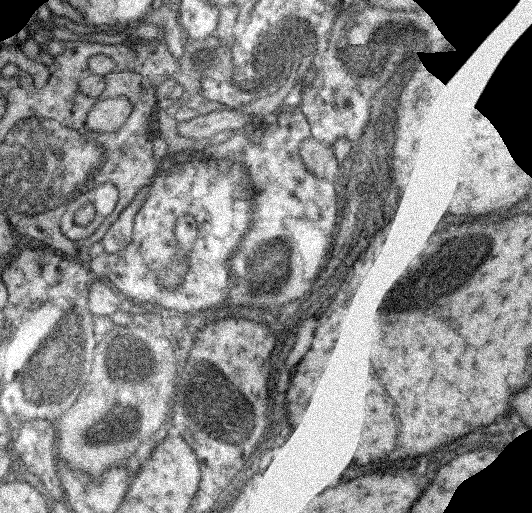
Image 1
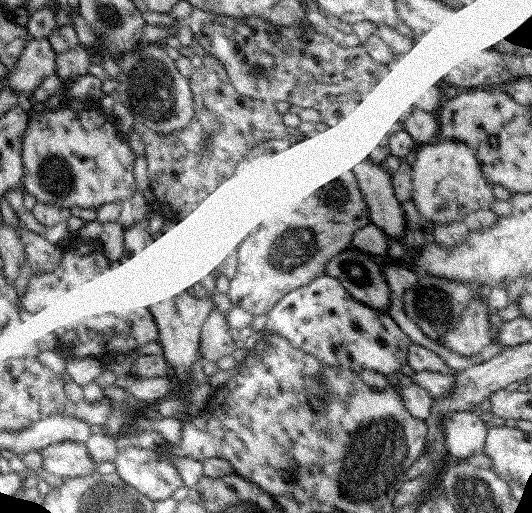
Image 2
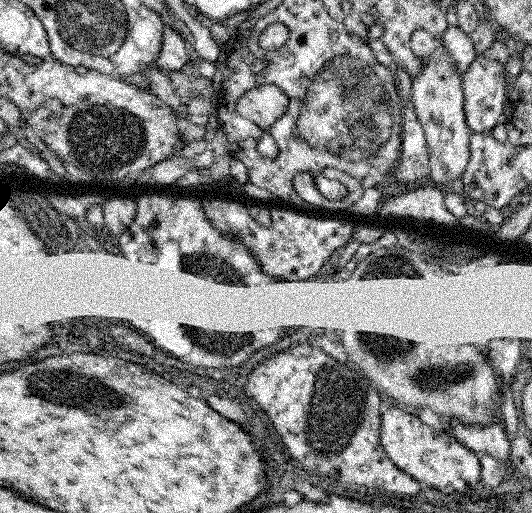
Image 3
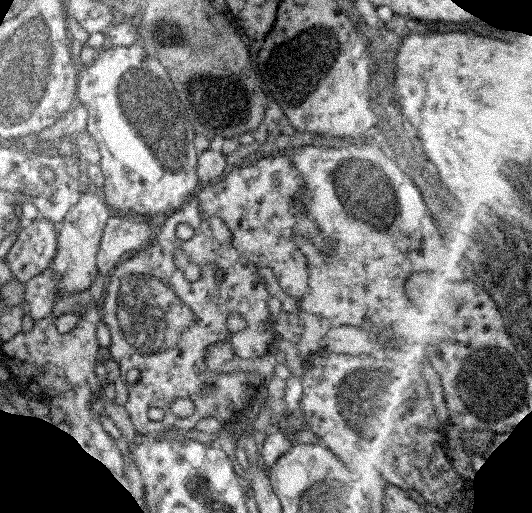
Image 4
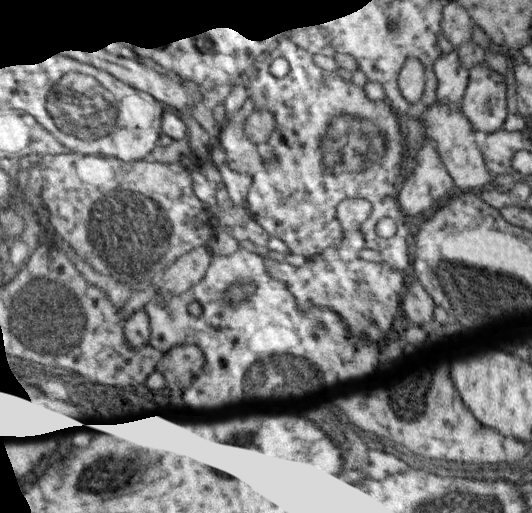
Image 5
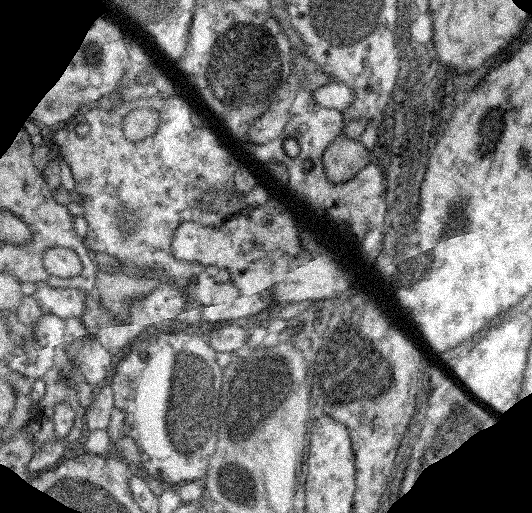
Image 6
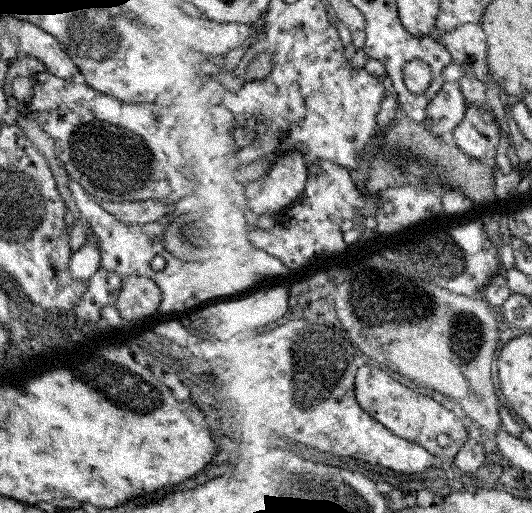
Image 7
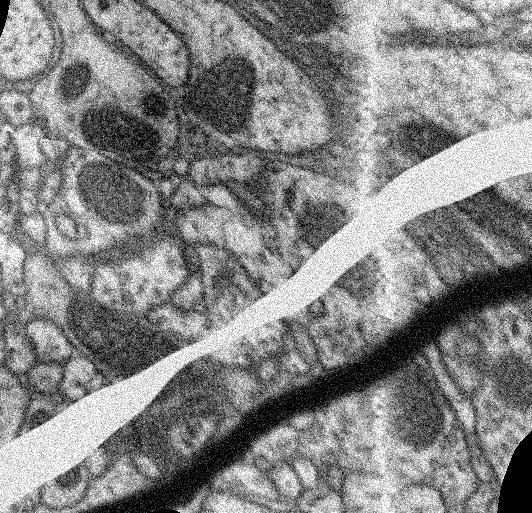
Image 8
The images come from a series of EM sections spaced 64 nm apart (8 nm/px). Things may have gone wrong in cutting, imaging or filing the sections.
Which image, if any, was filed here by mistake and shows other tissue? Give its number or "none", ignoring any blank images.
2

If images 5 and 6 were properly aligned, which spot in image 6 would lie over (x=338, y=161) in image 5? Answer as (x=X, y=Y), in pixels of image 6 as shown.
(x=144, y=214)

